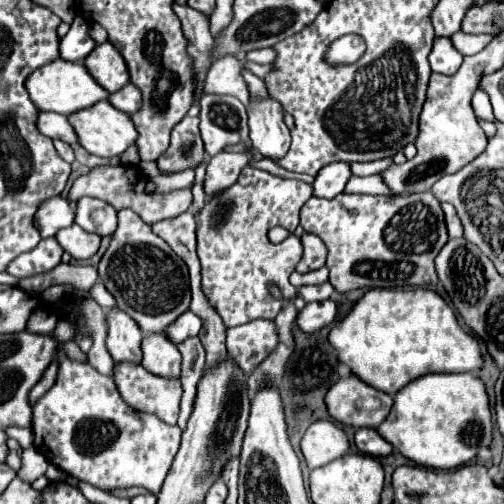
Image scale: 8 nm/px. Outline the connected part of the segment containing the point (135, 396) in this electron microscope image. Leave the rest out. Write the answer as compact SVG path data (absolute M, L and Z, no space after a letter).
M116 364L114 382L122 398L136 410L176 424L182 396L180 380L166 380L144 372L140 364Z

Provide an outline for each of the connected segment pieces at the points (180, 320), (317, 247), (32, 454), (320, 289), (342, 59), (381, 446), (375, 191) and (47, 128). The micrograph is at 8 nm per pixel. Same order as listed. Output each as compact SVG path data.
M188 310L188 312L184 312L182 316L178 316L178 318L164 330L164 334L166 334L174 344L180 344L180 342L184 342L186 338L196 336L196 334L200 332L200 328L202 328L202 320L200 320L192 310Z
M302 234L302 246L304 246L304 254L300 264L296 266L298 272L310 272L310 270L318 270L324 266L326 262L326 246L320 238L316 238L316 234Z
M33 447L25 449L21 457L22 470L19 470L17 474L17 477L21 480L31 484L47 471L48 461Z
M324 282L324 284L318 284L318 286L302 286L300 288L300 296L306 302L322 302L322 300L328 300L332 294L334 294L334 288L332 288L330 282Z
M347 34L333 41L326 52L330 64L350 64L356 62L366 50L364 40L356 34Z
M360 428L354 434L354 442L360 452L370 456L388 456L392 452L392 446L376 432L376 428Z
M380 174L374 176L352 176L344 188L344 192L358 192L358 194L372 194L372 196L396 196L388 184L384 184L384 178Z
M40 112L38 116L38 122L36 126L40 128L40 132L48 138L58 138L58 140L64 140L68 144L76 142L76 134L72 130L72 126L68 124L66 116L62 114L56 114L56 112Z

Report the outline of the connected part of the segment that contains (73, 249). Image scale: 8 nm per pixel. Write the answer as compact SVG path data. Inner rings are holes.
M78 224L60 230L56 234L56 240L64 248L64 252L68 252L74 260L92 258L100 246L100 236L84 232L82 228L78 228Z

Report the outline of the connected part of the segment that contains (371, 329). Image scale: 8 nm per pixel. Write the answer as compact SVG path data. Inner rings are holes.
M406 286L406 288L374 288L368 290L350 312L338 320L330 334L328 342L336 348L340 362L348 364L352 374L360 376L372 388L380 388L394 396L402 386L416 380L418 376L432 372L478 372L482 368L482 354L478 348L478 340L460 328L452 308L432 290L422 287Z

